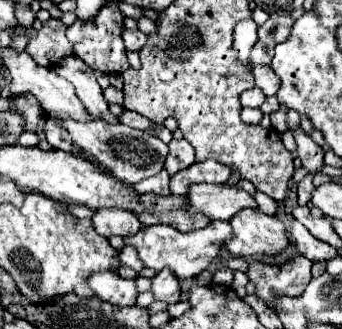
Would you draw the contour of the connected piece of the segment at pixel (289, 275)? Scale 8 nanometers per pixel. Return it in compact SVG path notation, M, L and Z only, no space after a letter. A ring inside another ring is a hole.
M298 254L284 264L250 262L246 276L250 282L254 282L256 296L264 300L270 308L274 308L278 298L302 294L302 290L312 280L310 270L312 270L312 262Z

